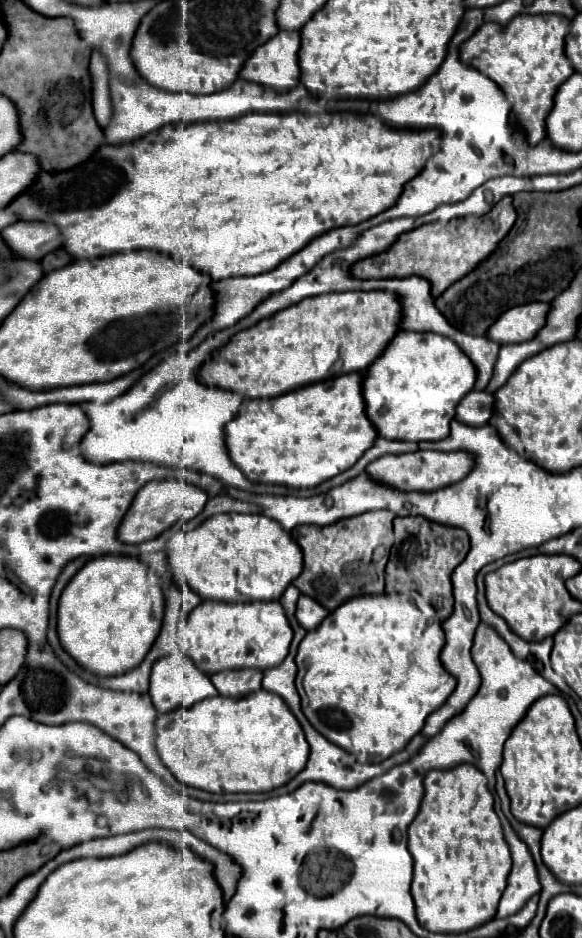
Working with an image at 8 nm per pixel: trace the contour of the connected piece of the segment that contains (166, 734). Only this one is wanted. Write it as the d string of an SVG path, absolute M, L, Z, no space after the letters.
M257 690L241 698L213 696L193 704L191 708L177 708L159 714L155 722L155 748L163 764L185 786L201 788L207 792L271 792L287 784L297 772L305 768L309 744L297 718L287 710L285 702L267 690Z

